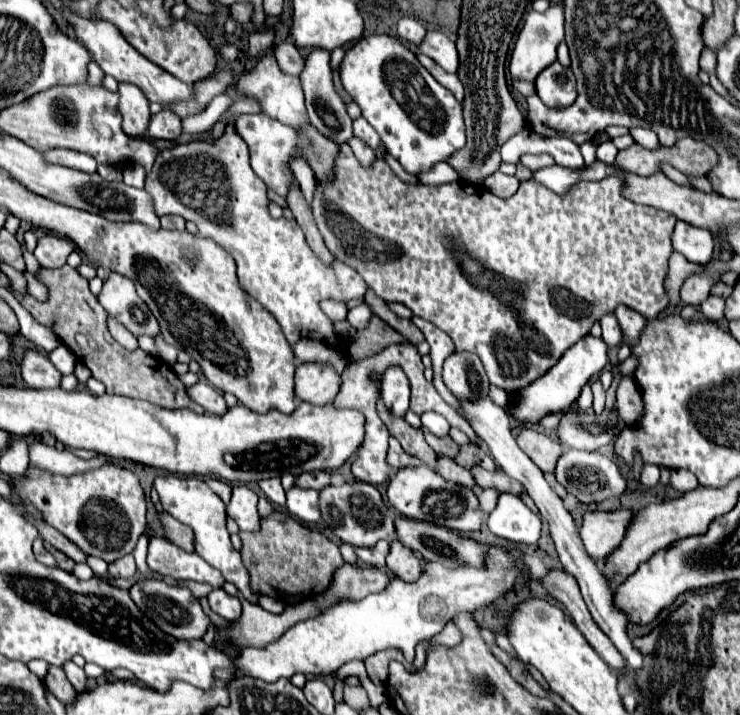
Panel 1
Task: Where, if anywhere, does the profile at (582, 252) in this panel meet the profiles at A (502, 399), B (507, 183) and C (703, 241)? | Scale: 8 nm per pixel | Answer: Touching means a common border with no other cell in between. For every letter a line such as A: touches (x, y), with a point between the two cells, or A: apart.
A: touches (500, 387)
B: touches (499, 195)
C: touches (671, 236)

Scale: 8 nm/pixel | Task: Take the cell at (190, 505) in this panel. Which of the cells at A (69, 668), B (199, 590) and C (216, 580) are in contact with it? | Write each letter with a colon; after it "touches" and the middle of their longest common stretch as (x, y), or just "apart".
A: apart
B: apart
C: touches (210, 565)

